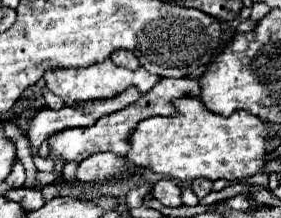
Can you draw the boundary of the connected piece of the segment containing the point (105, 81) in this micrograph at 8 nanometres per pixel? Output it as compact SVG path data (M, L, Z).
M110 59L102 61L102 63L94 63L90 67L84 69L52 69L44 75L46 87L58 95L60 99L64 99L66 105L76 107L82 101L94 101L94 99L110 99L116 97L118 93L122 93L128 87L138 87L142 93L148 93L158 81L160 77L154 77L152 73L146 73L146 69L138 69L138 71L130 71L130 69L122 69L118 65L114 65Z

